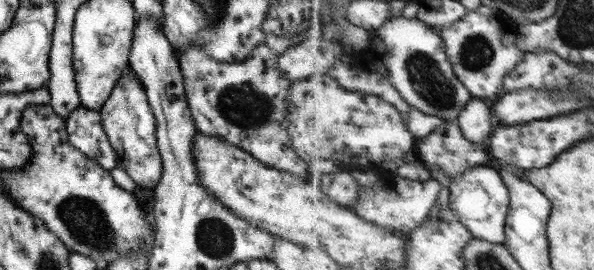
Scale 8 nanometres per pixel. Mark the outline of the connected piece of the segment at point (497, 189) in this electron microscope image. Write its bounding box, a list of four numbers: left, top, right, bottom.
[451,164,511,245]

